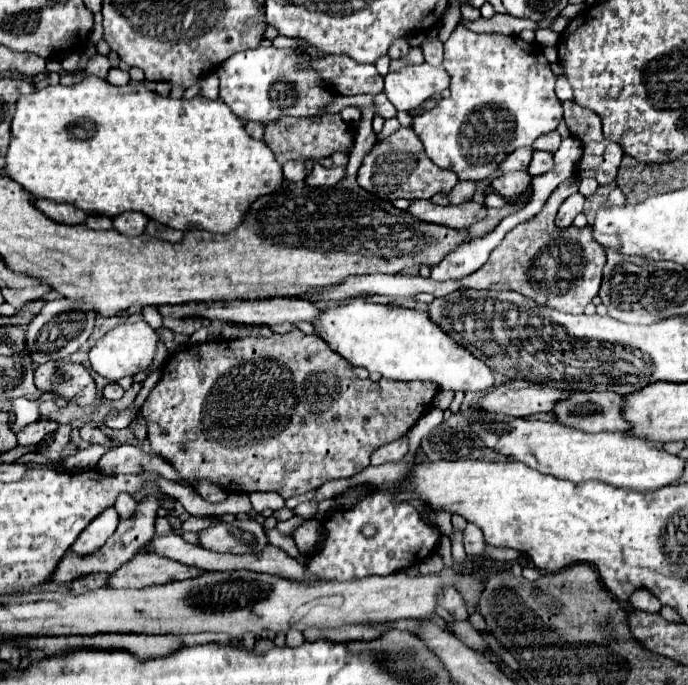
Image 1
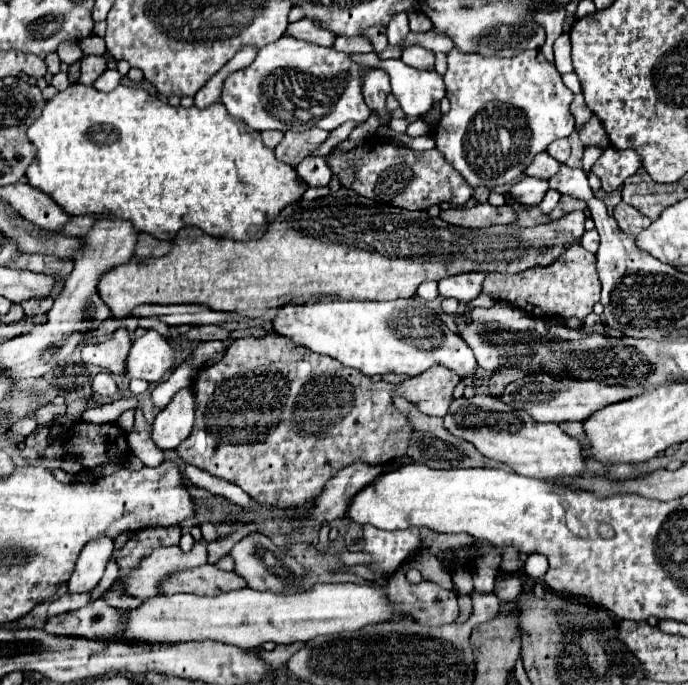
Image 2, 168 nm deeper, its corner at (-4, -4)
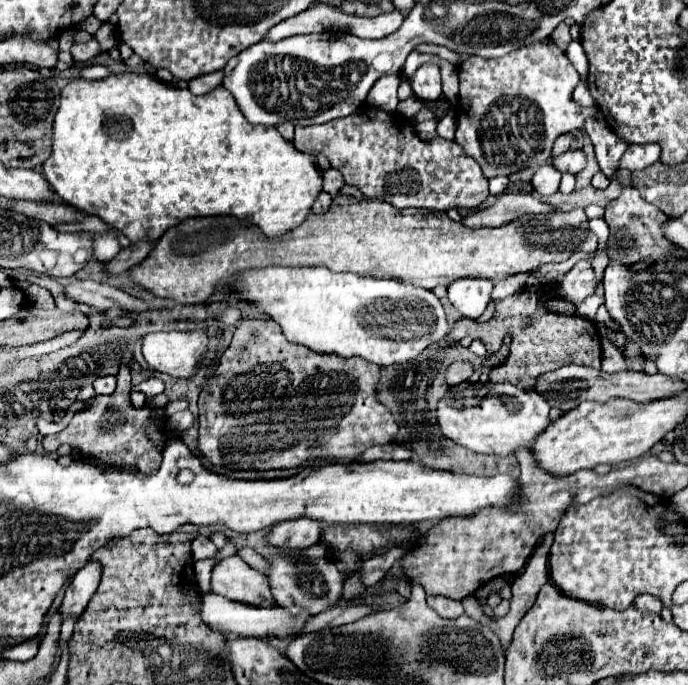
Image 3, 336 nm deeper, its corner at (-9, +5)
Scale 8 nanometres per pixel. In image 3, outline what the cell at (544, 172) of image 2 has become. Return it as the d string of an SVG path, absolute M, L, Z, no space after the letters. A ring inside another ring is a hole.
M567 151L557 157L551 157L551 165L561 173L579 173L585 167L583 151Z

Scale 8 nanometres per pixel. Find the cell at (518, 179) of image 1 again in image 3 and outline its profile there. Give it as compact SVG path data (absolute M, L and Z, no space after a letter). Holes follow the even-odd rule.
M541 165L531 179L531 185L537 195L547 197L557 191L559 179L561 179L561 173L557 169L553 169L553 165Z

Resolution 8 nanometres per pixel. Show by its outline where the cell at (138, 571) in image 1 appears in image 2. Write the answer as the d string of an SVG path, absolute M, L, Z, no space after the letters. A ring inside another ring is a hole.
M204 564L198 568L182 570L174 576L170 576L162 584L164 594L176 594L176 592L190 592L190 594L206 594L206 596L218 596L222 592L240 590L242 586L248 586L244 578L240 578L234 572L220 570L218 566Z

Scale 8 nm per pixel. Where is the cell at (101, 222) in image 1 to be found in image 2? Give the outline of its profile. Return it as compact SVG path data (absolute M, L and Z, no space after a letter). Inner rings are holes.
M72 216L66 222L66 226L62 226L58 230L58 234L62 234L62 236L78 236L80 234L82 236L92 228L92 224L94 224L92 216Z

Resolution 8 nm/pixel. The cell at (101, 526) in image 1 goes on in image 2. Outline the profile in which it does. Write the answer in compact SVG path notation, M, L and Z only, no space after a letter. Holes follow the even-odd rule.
M98 538L96 542L90 542L78 562L76 562L76 570L68 580L68 592L70 594L82 594L82 592L90 592L96 588L96 584L100 582L106 564L112 556L114 544L110 542L110 538Z

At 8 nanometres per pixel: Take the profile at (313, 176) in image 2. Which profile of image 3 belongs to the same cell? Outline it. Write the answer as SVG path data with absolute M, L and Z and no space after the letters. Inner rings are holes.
M331 167L331 169L323 171L323 189L327 189L327 193L331 193L331 197L337 197L337 193L339 193L339 189L343 185L345 185L343 177L341 177L341 173L337 169Z

